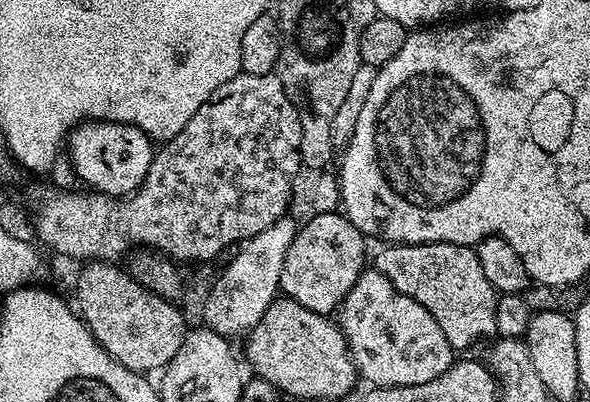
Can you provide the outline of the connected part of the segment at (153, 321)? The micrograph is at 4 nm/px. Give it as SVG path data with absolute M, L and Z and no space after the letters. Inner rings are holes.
M96 262L81 267L84 269L76 280L79 315L97 344L131 372L152 374L155 368L163 370L182 346L186 335L184 320L176 313L175 303L144 288L123 267L116 267L120 266L101 266Z

